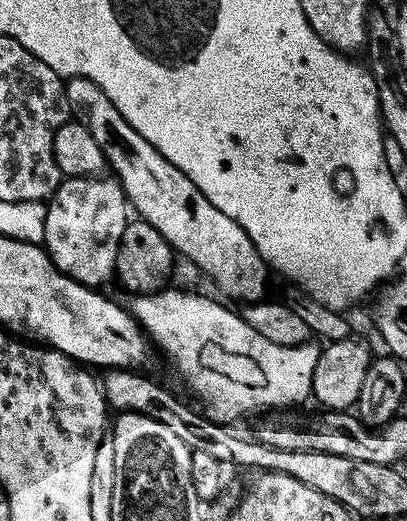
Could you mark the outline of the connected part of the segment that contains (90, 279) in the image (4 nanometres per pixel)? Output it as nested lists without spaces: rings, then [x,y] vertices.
[[[66,177],[59,183],[46,208],[45,250],[54,266],[78,283],[98,289],[116,275],[118,251],[122,247],[124,229],[128,222],[128,203],[121,194],[114,195],[115,184],[105,183],[102,177]]]

